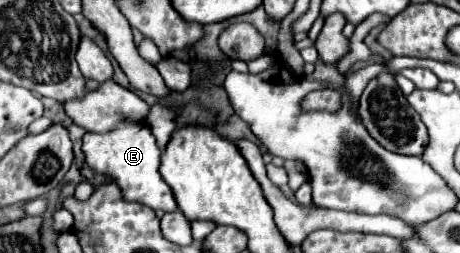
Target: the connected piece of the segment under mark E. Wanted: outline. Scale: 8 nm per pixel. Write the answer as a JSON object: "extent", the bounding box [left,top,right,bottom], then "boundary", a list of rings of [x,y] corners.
{"extent":[83,121,177,211],"boundary":[[[127,121],[115,125],[115,129],[105,133],[85,133],[83,135],[83,153],[87,165],[101,175],[111,177],[115,183],[119,183],[119,189],[123,191],[123,197],[129,201],[143,203],[151,209],[161,211],[177,211],[177,203],[173,199],[171,187],[161,179],[159,175],[159,157],[161,149],[157,145],[155,135],[147,127],[147,121]]]}

